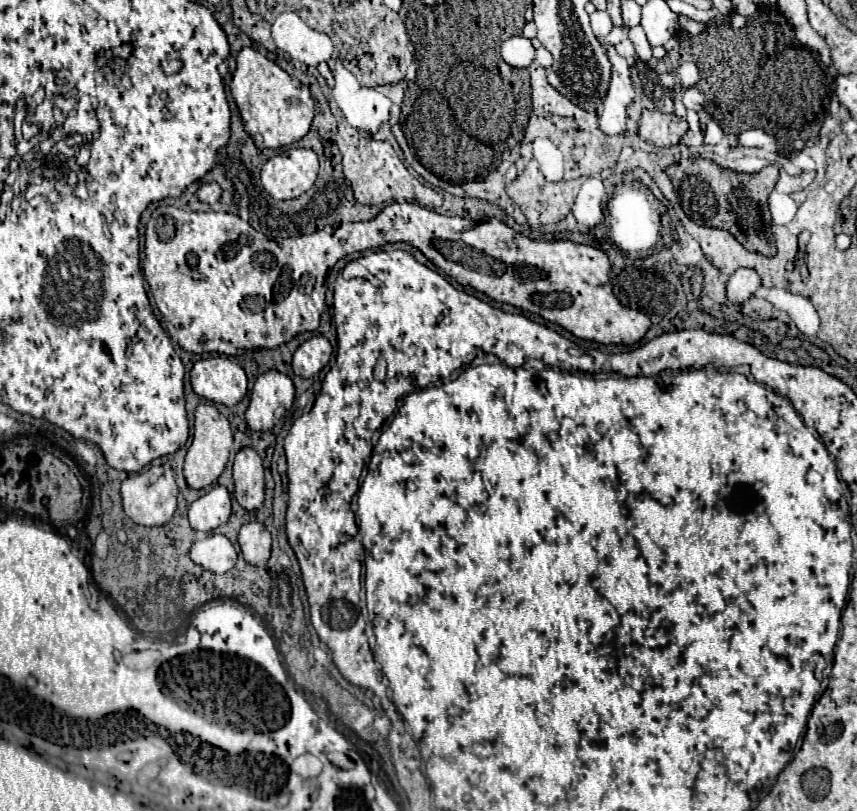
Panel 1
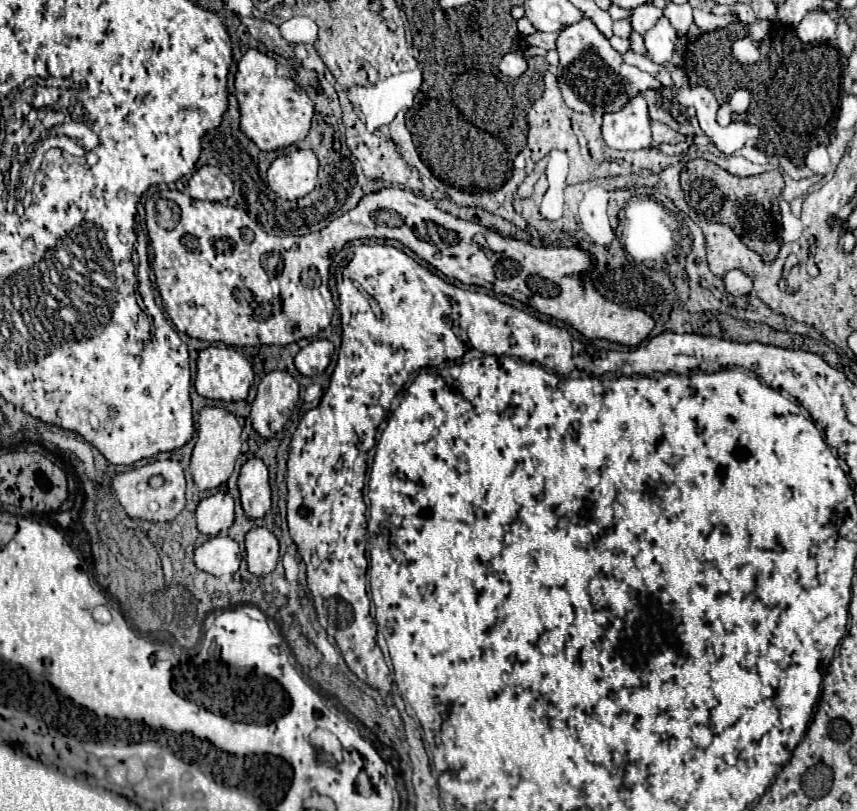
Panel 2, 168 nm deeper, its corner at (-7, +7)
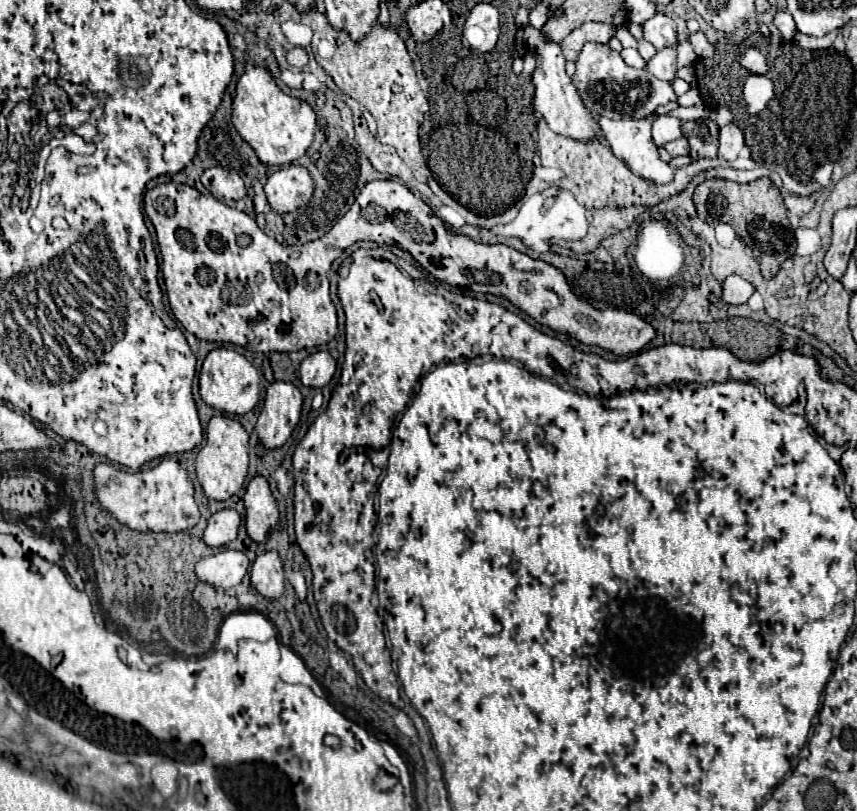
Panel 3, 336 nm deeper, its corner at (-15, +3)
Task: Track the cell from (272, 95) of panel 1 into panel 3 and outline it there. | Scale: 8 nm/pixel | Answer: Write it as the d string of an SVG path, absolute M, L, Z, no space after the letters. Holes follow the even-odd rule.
M253 66L239 78L233 96L233 126L239 136L255 150L263 164L293 164L299 160L313 142L315 134L315 112L313 108L297 98L283 94L267 68Z

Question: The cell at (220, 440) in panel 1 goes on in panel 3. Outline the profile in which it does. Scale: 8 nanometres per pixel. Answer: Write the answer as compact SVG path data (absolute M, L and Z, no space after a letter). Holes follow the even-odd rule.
M213 416L207 424L207 444L199 450L195 470L197 470L197 480L203 486L207 498L211 500L229 500L235 496L245 482L247 476L247 464L249 464L249 434L245 428L227 416Z

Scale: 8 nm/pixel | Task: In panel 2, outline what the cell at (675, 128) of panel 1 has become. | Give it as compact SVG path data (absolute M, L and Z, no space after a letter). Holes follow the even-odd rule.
M651 122L651 130L653 130L653 144L663 144L663 142L669 142L669 144L677 144L677 142L683 142L685 136L671 130L667 124L663 122Z

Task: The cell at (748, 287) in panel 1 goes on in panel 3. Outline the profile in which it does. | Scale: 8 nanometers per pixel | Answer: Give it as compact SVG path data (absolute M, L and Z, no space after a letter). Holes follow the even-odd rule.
M727 276L723 282L723 300L731 306L745 304L753 292L755 288L741 276Z

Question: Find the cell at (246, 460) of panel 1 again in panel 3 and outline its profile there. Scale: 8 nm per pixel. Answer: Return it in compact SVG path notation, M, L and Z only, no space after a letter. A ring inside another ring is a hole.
M257 476L249 482L245 496L245 526L247 526L247 536L261 544L267 540L269 532L275 528L279 522L279 510L277 502L269 490L269 482L263 476Z

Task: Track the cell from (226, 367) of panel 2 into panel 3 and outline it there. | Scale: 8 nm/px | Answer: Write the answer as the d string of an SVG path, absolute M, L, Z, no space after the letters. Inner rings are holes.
M215 348L207 354L199 374L199 394L205 404L229 414L247 414L259 402L259 374L255 366L239 352Z

